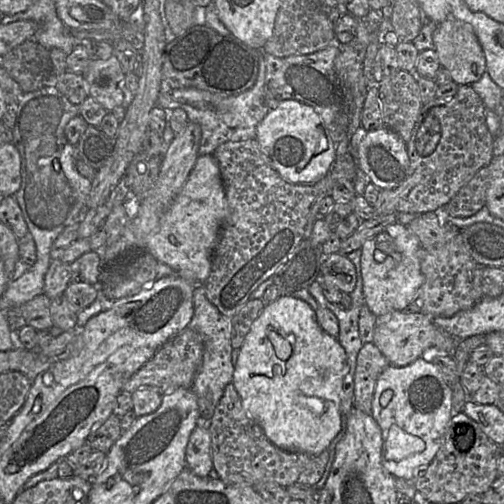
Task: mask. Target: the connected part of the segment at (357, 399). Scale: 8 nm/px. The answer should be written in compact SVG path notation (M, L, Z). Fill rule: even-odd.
M365 343L356 358L353 408L371 413L377 379L389 362L373 343Z

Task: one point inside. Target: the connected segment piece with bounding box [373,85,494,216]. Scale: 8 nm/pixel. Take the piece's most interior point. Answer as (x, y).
(450, 143)

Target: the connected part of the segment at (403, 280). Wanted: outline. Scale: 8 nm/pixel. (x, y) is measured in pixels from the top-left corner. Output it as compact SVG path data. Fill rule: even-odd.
M401 223L387 225L380 233L367 239L361 249L361 275L365 304L376 316L405 311L424 282L420 267L418 237Z

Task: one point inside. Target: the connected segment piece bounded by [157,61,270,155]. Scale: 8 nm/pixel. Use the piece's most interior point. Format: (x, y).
(222, 118)

